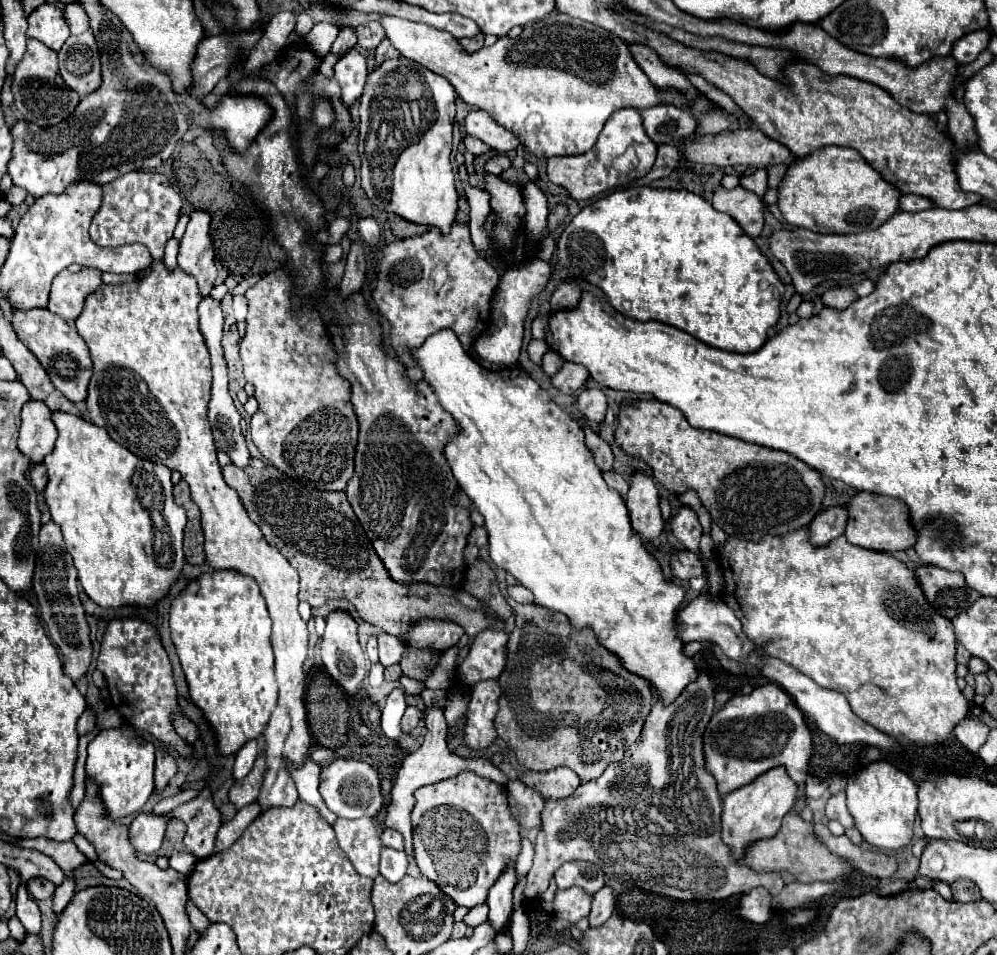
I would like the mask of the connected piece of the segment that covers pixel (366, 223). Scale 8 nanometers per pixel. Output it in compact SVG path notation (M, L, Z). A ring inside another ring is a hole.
M359 217L359 219L357 219L357 227L359 227L361 239L363 239L367 245L375 247L377 241L379 241L379 237L381 237L381 229L379 229L377 221L371 219L371 217Z

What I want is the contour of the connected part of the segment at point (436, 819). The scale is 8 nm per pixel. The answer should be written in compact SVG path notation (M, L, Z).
M463 771L445 781L425 785L415 791L415 809L413 809L413 847L415 847L415 863L419 865L423 877L437 883L437 887L449 895L455 905L475 907L483 905L487 899L487 891L495 885L501 871L507 865L517 861L521 851L521 835L515 819L509 813L507 791L501 783L485 779L473 771Z

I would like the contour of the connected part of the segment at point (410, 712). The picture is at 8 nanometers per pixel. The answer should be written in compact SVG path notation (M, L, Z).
M407 707L405 715L403 715L403 721L401 721L401 729L403 733L409 733L417 727L417 723L421 721L421 711L417 707Z

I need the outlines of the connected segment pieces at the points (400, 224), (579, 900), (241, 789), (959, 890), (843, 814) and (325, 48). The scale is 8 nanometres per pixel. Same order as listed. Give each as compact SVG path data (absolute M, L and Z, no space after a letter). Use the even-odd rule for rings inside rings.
M389 213L389 219L387 219L387 221L389 221L389 227L391 227L393 235L399 237L399 239L423 235L423 233L429 231L429 227L425 227L425 225L415 225L415 223L407 223L405 219L401 219L401 217L393 215L393 213Z
M559 889L555 893L555 901L553 901L553 907L555 907L555 915L561 917L561 919L567 919L571 924L570 932L573 938L579 938L581 931L576 927L577 921L587 917L589 911L591 911L591 899L593 895L581 891L581 889Z
M259 753L253 769L243 779L235 781L235 785L229 791L229 801L235 805L237 811L257 799L261 781L263 781L263 773L265 773L265 757L263 757L263 753Z
M957 879L957 883L951 883L951 889L953 889L955 901L977 901L977 899L981 899L977 887L973 883L969 883L969 879Z
M843 791L837 795L831 795L827 799L825 815L827 815L827 819L837 819L845 829L849 829L853 825L853 817L849 815L849 811L845 807L845 793Z
M315 23L315 27L305 37L305 41L313 49L313 53L317 53L319 57L325 57L331 49L339 29L341 27L333 27L333 23Z

